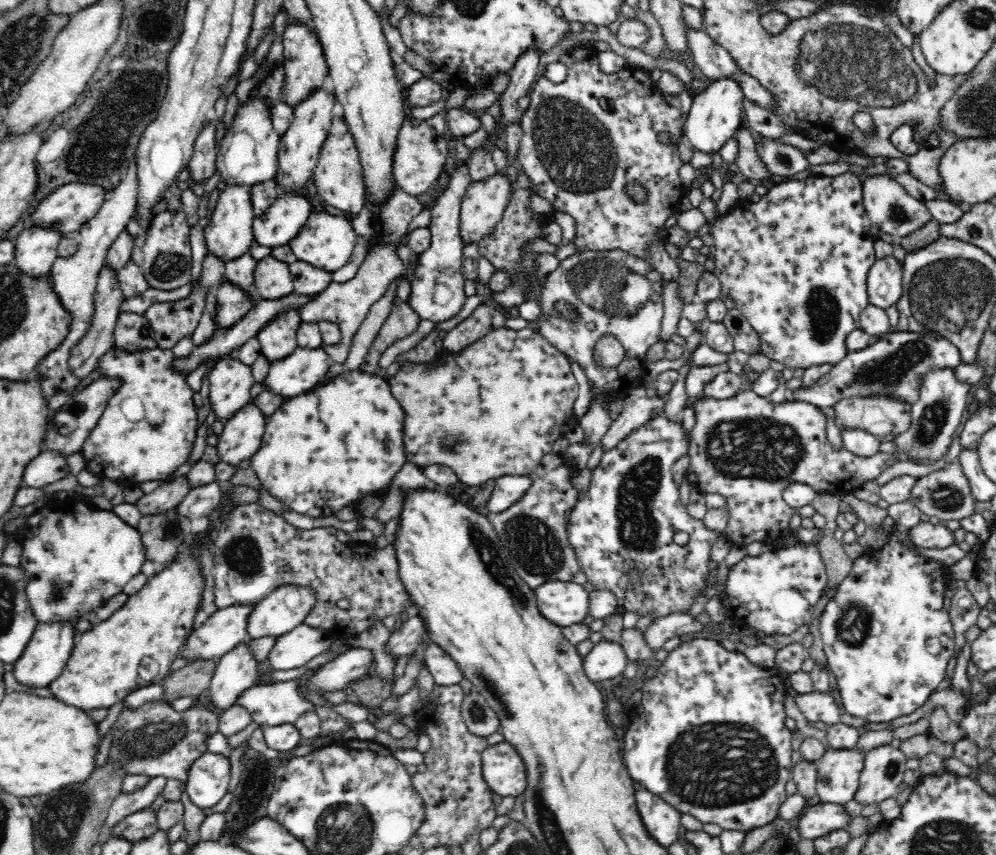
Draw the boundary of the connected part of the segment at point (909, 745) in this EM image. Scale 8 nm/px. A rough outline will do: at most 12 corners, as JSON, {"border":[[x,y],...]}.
{"border":[[926,732],[898,742],[907,759],[927,754],[948,759],[956,742]]}

